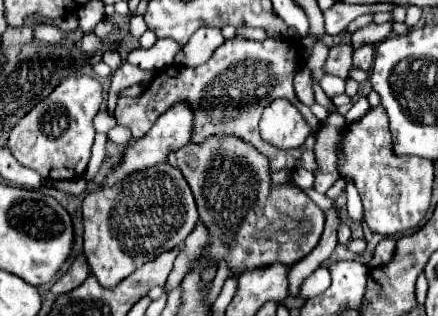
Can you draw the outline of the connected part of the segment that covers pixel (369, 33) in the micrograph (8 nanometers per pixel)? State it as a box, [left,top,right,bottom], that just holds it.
[352,21,392,49]

